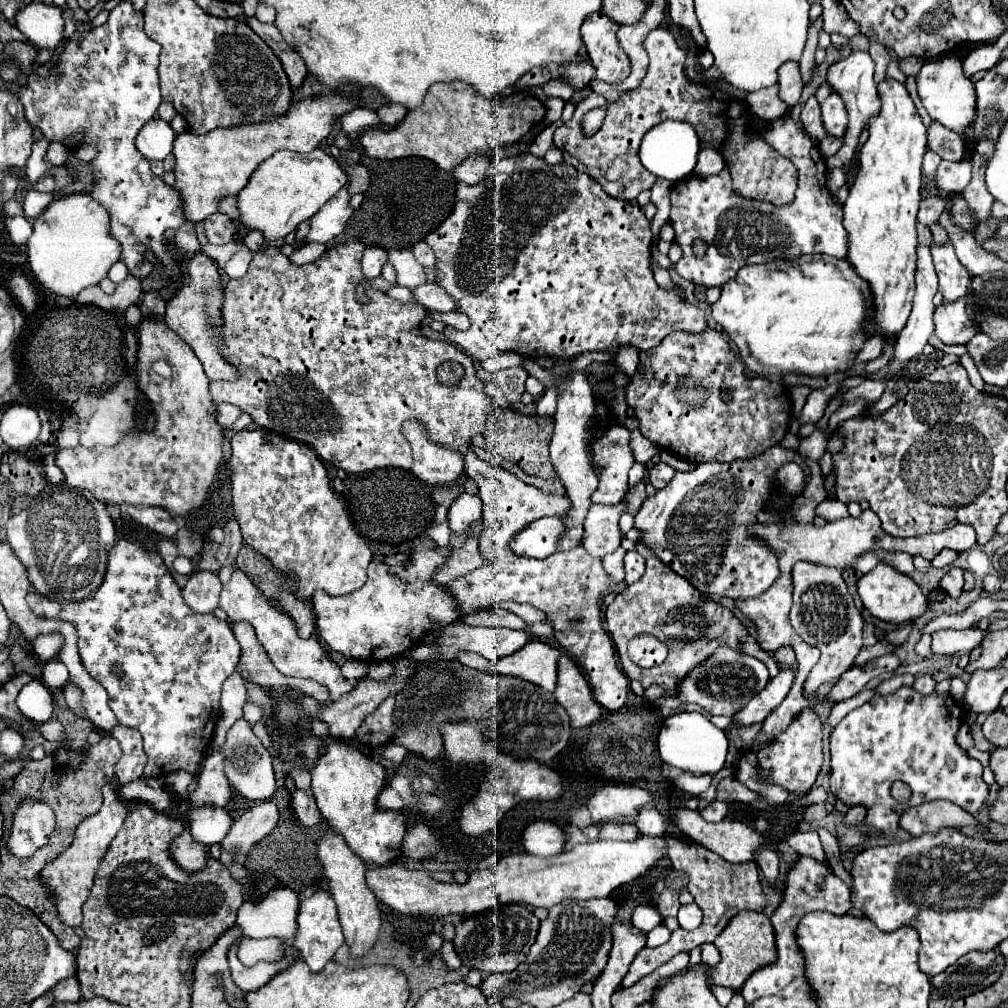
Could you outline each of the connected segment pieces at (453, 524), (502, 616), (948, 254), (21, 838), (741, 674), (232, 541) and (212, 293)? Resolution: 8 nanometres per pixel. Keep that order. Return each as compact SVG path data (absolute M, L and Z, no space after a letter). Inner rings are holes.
M463 492L449 508L449 528L455 536L465 536L469 526L481 518L481 498Z
M491 610L491 612L475 612L475 614L465 614L465 618L463 618L463 622L467 624L467 626L505 626L505 628L515 628L515 630L523 630L529 639L535 637L532 632L527 632L525 630L526 622L519 618L519 616L515 616L515 614L511 614L511 612L505 612L505 610Z
M951 244L947 246L931 246L935 272L939 276L939 292L945 302L955 302L965 298L971 284L971 274L959 262Z
M25 798L13 814L13 826L5 846L17 858L29 858L41 846L45 846L53 830L55 830L53 810L41 800Z
M721 646L711 654L697 670L689 672L689 678L677 686L677 700L681 702L695 702L703 706L709 714L721 714L721 716L733 716L739 712L747 702L757 696L765 684L769 682L769 672L763 662L757 658L751 658L737 650L727 650L727 646Z
M235 520L227 522L225 526L225 540L223 544L217 548L217 554L215 558L221 562L221 566L233 566L235 564L235 558L239 554L239 548L243 544L243 538L241 538L241 530L239 530L239 524Z
M195 252L193 256L185 258L185 262L181 262L181 266L185 268L187 276L185 276L183 286L177 290L177 294L167 304L165 324L193 348L193 352L205 366L205 372L211 382L213 380L235 380L237 370L221 356L219 346L217 346L217 342L221 342L217 330L221 330L223 276L221 276L219 268L215 266L215 262L209 256L205 256L203 252Z

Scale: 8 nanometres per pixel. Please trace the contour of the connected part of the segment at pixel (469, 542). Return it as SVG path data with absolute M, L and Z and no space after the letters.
M469 534L465 544L461 548L453 548L449 560L443 564L443 568L435 574L437 580L435 582L441 582L441 584L449 584L465 574L469 574L471 570L475 568L481 568L483 566L483 558L477 550L477 538L475 534Z

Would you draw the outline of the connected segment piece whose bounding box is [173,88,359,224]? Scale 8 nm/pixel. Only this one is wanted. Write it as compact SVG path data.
M337 90L327 96L313 96L299 102L291 102L289 110L277 118L243 124L233 128L215 128L207 134L183 132L175 138L173 156L175 156L175 190L181 194L185 218L191 222L201 222L203 218L217 212L219 200L231 194L237 194L249 182L253 170L271 154L281 148L293 152L313 152L319 148L319 142L331 132L335 120L359 106L359 90Z

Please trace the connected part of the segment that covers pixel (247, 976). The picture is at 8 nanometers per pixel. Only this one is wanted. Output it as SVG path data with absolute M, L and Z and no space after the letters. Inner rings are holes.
M281 938L285 942L285 958L281 962L275 964L267 964L267 962L259 962L253 968L245 968L239 958L237 958L237 946L229 948L229 967L231 976L235 984L245 993L256 990L274 976L277 972L281 972L290 967L293 962L300 957L299 951L293 946L293 942L287 942L285 938Z

